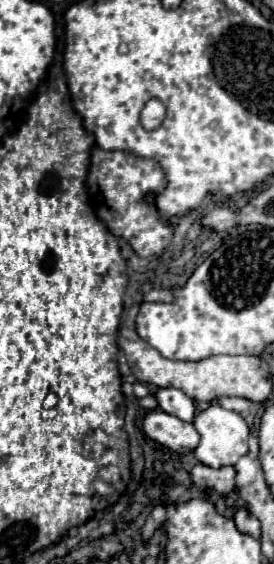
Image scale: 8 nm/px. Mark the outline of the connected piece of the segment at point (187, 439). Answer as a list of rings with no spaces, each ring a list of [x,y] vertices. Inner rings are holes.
[[[160,408],[150,410],[146,414],[144,432],[154,442],[158,442],[174,452],[180,452],[180,454],[192,452],[196,448],[196,444],[200,442],[200,436],[190,422],[184,422],[172,414],[166,414]]]

